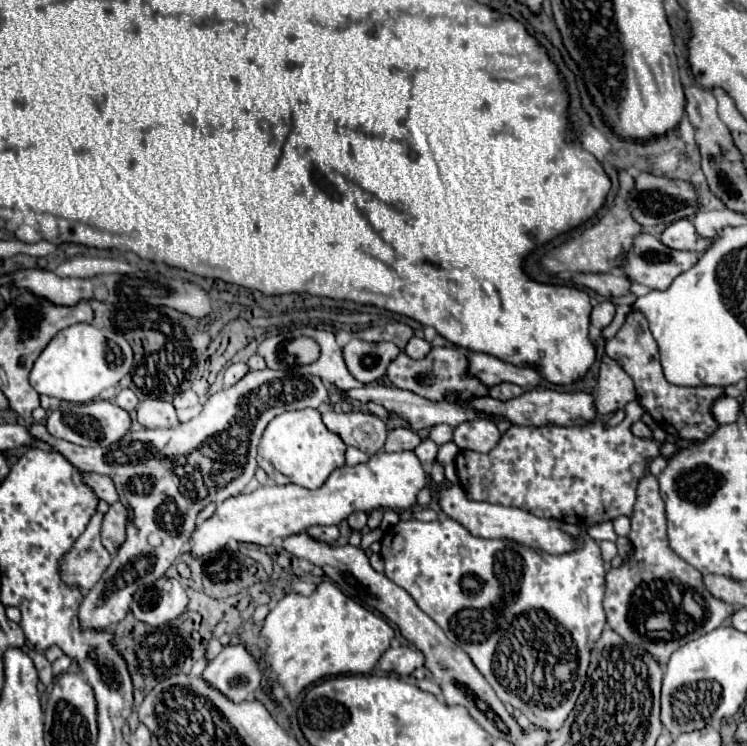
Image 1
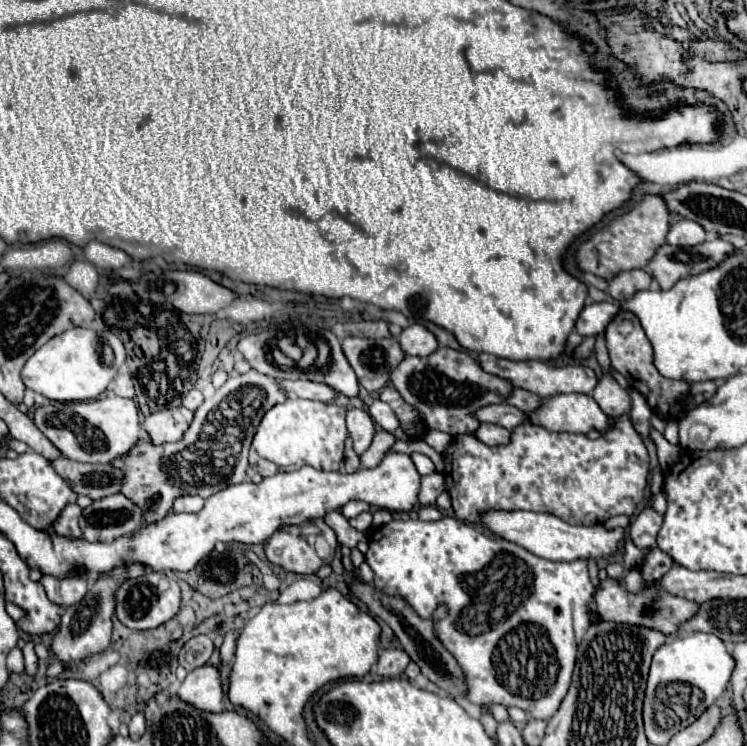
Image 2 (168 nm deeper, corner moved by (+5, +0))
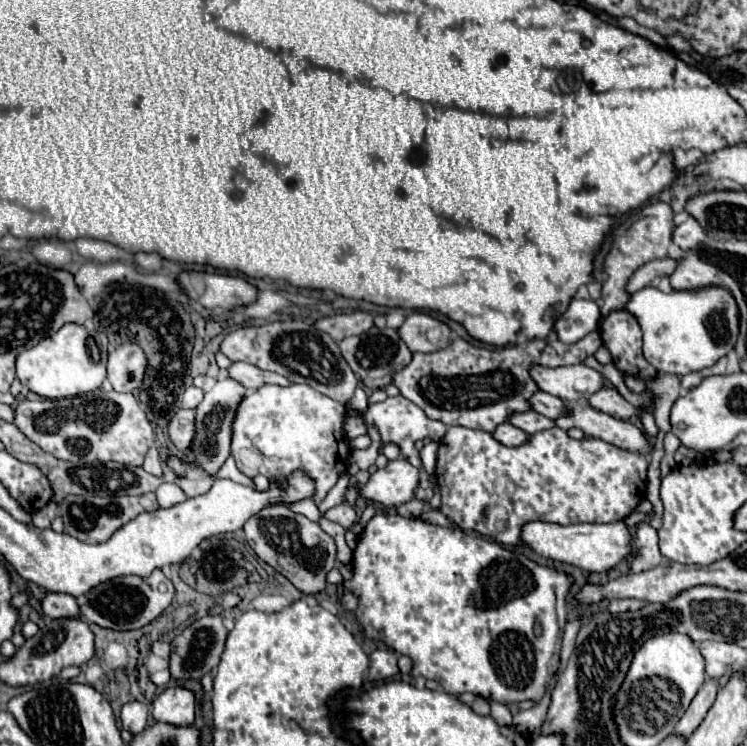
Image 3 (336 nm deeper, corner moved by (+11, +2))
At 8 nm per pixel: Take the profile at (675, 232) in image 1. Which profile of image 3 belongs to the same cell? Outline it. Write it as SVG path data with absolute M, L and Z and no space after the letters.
M689 217L683 225L675 227L675 231L673 231L673 243L679 245L683 251L689 251L689 249L697 247L705 239L707 239L705 229L693 217Z

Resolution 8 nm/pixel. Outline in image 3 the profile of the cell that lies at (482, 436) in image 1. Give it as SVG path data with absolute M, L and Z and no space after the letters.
M503 423L501 427L497 427L497 431L493 433L493 437L497 441L501 441L503 445L507 447L519 447L519 445L525 445L529 435L525 431L521 431L519 427L511 425L511 423Z

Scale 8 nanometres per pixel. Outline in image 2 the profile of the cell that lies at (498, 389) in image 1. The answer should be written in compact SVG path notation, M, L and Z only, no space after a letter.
M513 389L505 401L507 401L509 405L513 405L513 407L529 413L529 411L533 411L533 409L539 407L539 401L541 401L541 399L535 397L535 393L527 393L525 389Z

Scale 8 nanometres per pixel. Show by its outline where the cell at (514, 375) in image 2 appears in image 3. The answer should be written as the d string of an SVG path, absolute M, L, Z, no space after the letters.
M583 363L571 367L555 367L555 369L533 367L531 375L541 391L557 395L567 403L587 399L605 385L603 375Z

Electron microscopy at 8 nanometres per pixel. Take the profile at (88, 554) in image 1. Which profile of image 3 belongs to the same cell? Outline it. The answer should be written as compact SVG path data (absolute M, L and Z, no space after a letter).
M45 595L45 599L41 601L41 609L43 615L51 617L51 619L77 619L79 617L79 607L77 601L71 595Z

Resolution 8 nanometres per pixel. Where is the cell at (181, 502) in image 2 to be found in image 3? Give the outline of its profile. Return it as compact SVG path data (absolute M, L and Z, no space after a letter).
M161 483L157 487L155 495L157 495L159 507L173 507L173 505L177 505L177 503L181 503L181 501L187 499L185 493L175 483Z

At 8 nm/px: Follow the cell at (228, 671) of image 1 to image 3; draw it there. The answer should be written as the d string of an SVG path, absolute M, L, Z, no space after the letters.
M169 687L155 697L151 717L157 723L169 723L175 727L191 725L195 719L195 695L183 687Z

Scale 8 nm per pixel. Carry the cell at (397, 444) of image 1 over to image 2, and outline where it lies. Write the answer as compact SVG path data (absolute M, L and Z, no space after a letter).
M377 431L375 435L375 441L371 443L371 447L361 455L361 467L375 467L383 457L385 453L395 445L395 435L393 433L387 433L387 431Z

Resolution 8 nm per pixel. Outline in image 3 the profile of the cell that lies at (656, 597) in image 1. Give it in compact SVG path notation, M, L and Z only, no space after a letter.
M613 599L609 601L609 613L625 613L625 611L637 611L645 605L645 601L639 599Z

